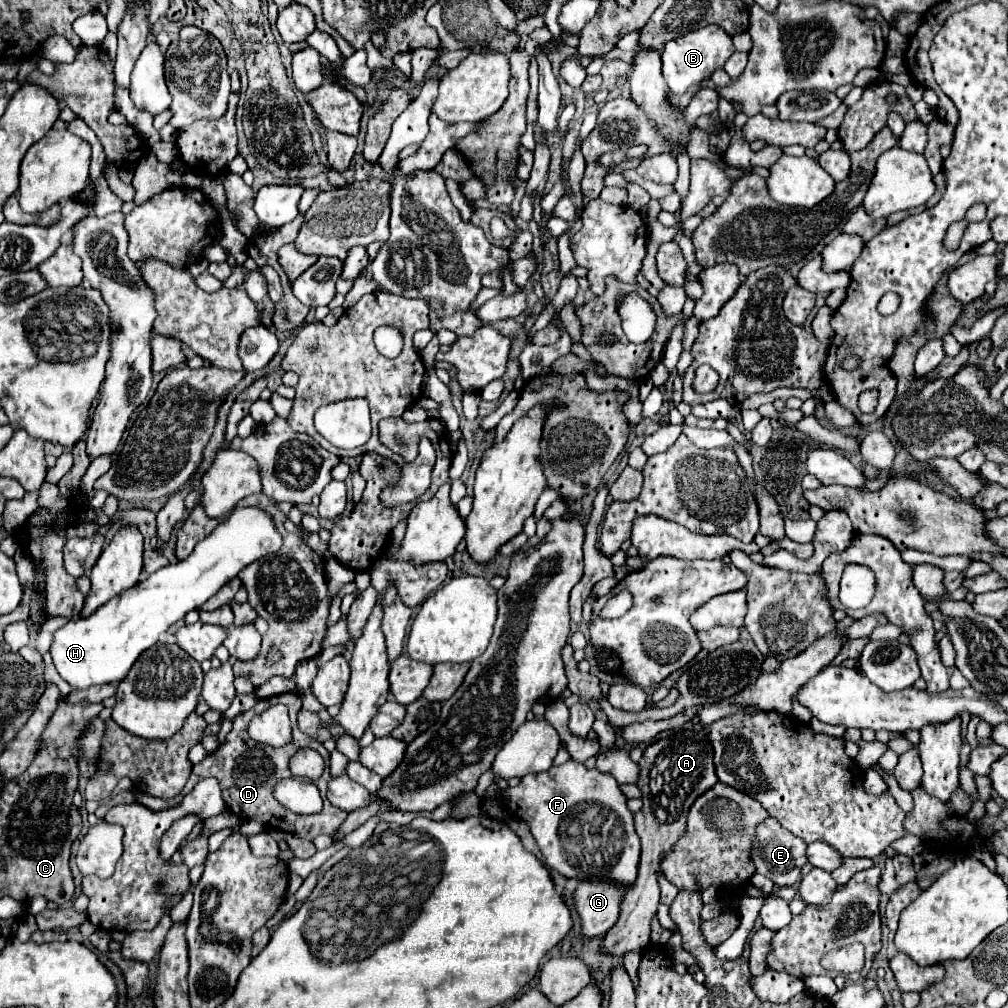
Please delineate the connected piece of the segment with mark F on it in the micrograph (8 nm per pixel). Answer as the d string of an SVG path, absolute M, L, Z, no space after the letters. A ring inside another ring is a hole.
M570 760L562 766L552 766L544 772L528 774L520 780L518 786L508 786L500 790L496 784L490 784L484 796L476 796L474 790L456 796L452 804L452 818L462 820L468 816L478 816L482 812L482 804L486 800L500 800L512 814L522 818L528 826L540 852L544 854L546 866L560 872L566 878L586 878L586 880L612 880L616 884L634 884L638 872L638 856L640 856L640 840L634 830L634 814L626 806L626 796L620 790L620 784L612 774L604 774L598 768L586 768L582 762Z

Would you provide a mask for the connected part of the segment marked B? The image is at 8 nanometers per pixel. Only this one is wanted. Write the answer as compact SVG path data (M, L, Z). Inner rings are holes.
M704 26L694 32L688 32L676 40L666 42L662 50L662 74L668 84L668 88L674 94L684 94L690 86L700 84L704 78L710 78L710 74L716 68L722 68L724 62L732 56L734 44L732 36L726 34L720 26Z

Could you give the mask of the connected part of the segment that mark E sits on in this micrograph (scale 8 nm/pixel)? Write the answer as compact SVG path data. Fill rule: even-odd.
M774 818L758 826L758 840L754 840L758 874L770 878L774 886L792 886L800 880L800 870L806 862L806 842L802 838L794 838Z

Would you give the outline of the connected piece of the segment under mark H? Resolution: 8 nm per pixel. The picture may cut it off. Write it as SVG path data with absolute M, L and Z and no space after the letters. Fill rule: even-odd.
M258 506L234 508L232 514L226 520L222 520L210 536L206 536L202 542L196 544L196 548L188 558L178 560L176 564L162 566L146 580L140 580L134 588L128 588L118 596L114 596L110 602L100 606L92 616L70 620L66 626L62 626L54 634L54 642L50 646L50 654L58 674L76 690L84 690L94 684L120 684L126 678L132 664L136 662L136 658L146 648L154 646L160 634L164 634L174 622L182 620L190 610L198 610L204 602L208 602L214 594L218 594L222 586L226 586L232 578L236 578L248 564L268 554L276 554L280 548L282 548L282 534L276 530L276 522L268 512L264 512Z

